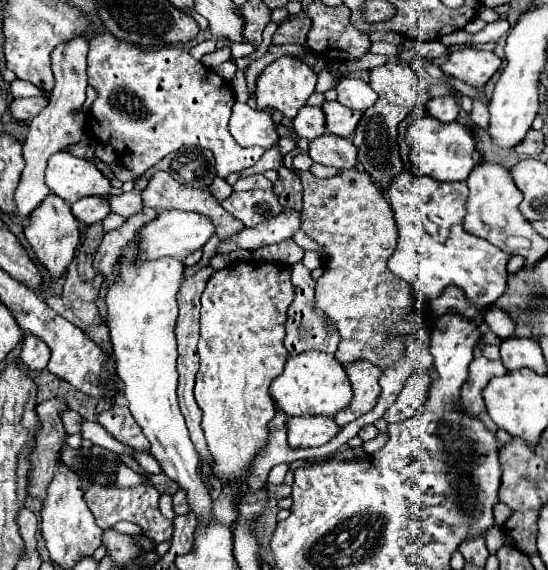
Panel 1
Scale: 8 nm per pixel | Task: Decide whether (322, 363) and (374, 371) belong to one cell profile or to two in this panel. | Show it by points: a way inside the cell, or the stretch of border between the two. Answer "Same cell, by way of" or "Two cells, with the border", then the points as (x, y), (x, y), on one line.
Two cells, with the border (342, 428), (340, 425), (337, 425), (335, 423), (334, 416), (340, 410), (347, 408), (352, 403), (353, 400), (352, 385), (350, 384), (344, 365)

